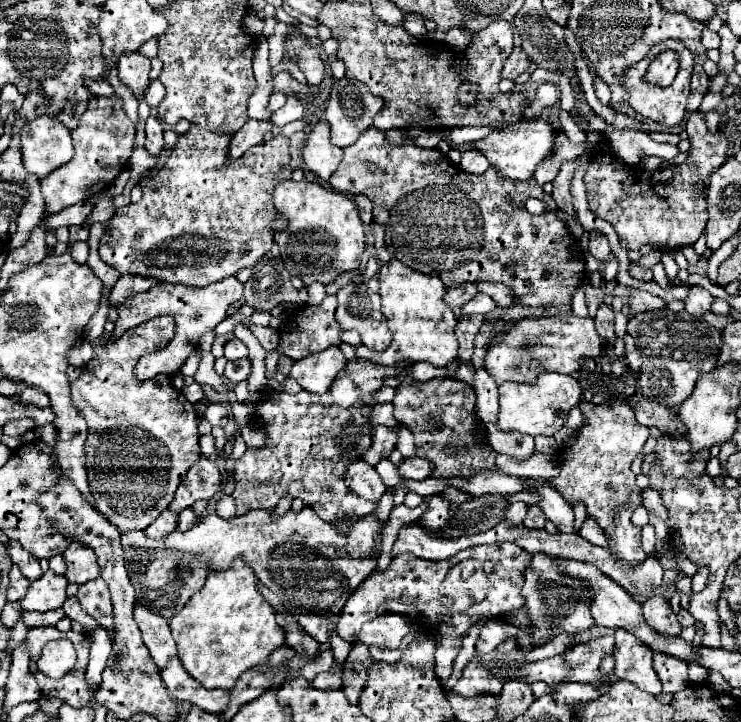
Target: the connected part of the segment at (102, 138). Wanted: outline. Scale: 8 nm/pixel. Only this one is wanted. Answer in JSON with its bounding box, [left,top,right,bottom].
[40,94,134,212]

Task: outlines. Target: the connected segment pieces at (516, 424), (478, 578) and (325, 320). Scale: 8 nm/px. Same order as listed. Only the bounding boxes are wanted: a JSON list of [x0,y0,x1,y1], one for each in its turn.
[[498,372,582,436],[336,544,530,680],[278,296,342,360]]

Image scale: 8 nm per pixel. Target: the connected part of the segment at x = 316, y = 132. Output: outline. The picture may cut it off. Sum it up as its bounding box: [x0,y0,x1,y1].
[304,122,344,182]

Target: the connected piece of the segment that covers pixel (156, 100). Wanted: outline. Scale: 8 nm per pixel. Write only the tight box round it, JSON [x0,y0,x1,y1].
[146,80,166,106]

